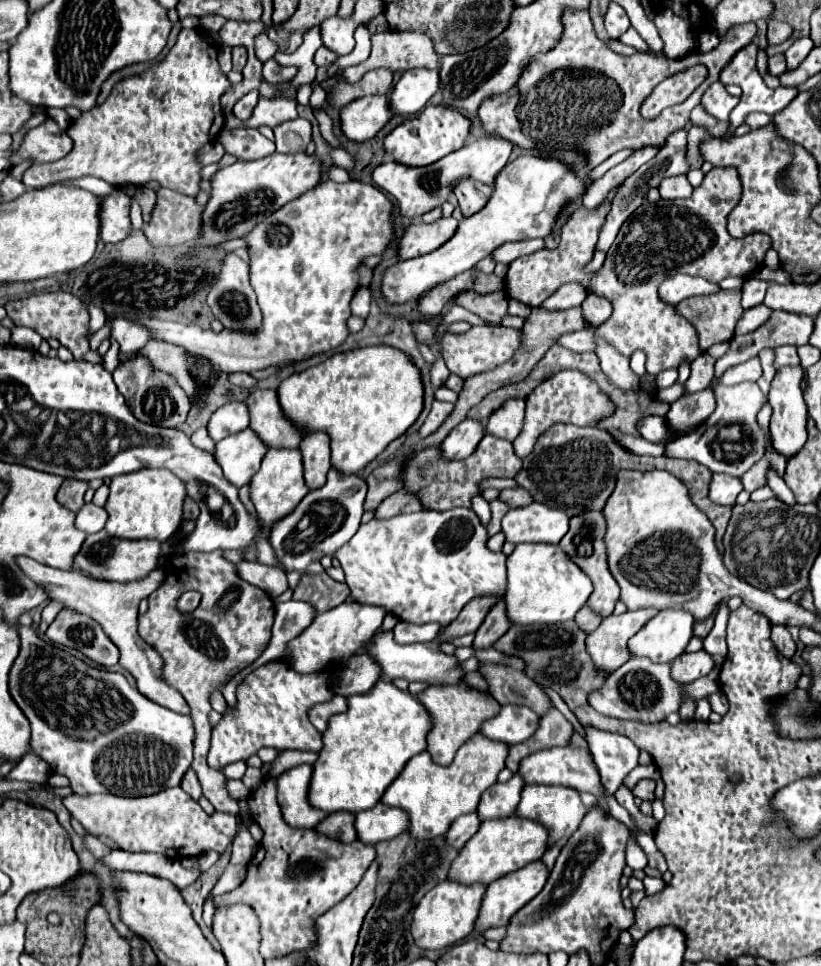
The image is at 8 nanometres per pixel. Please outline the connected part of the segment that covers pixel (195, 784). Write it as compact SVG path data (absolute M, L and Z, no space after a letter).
M190 769L188 771L188 775L184 775L184 779L182 779L182 785L180 785L194 801L198 801L200 797L202 797L202 789L200 789L200 781L198 781L198 777L196 777L196 773Z

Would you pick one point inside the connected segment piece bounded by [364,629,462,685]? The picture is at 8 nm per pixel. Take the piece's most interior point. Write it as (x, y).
(420, 661)

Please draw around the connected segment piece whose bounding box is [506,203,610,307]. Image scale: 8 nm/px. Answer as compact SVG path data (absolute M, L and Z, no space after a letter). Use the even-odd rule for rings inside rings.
M610 203L604 205L602 209L586 211L582 205L578 205L578 209L570 215L570 219L560 229L560 245L558 245L558 249L554 249L554 251L542 249L538 253L518 257L516 261L512 261L508 277L506 277L506 293L508 293L508 297L512 297L516 301L522 301L528 307L540 307L558 287L562 287L566 283L576 281L588 291L594 273L584 273L582 267L592 261L592 255L596 251L598 233L600 233L600 227L604 225L608 207L610 207Z

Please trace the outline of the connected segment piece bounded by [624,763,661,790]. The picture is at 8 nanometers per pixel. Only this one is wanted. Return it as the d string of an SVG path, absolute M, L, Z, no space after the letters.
M654 763L649 765L638 765L624 779L624 784L632 790L641 779L653 779L657 781L661 778L660 771Z

